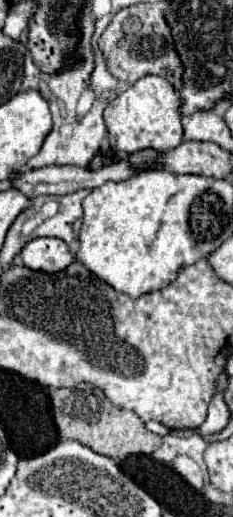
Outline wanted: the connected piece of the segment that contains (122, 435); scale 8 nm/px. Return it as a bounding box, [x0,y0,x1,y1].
[50,383,162,459]

